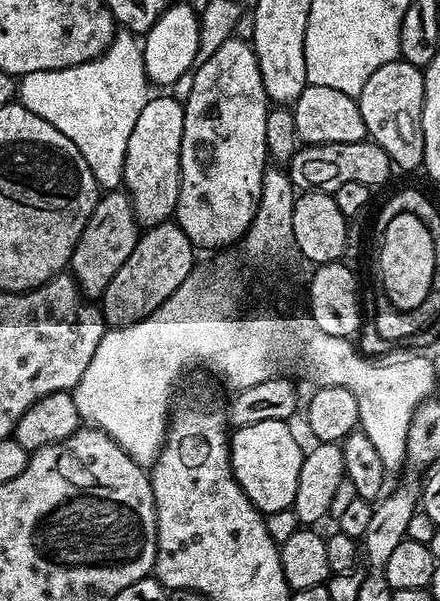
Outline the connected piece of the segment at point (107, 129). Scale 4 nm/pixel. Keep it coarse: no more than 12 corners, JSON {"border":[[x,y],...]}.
{"border":[[143,42],[22,75],[17,101],[77,144],[100,191],[123,186],[151,96]]}

